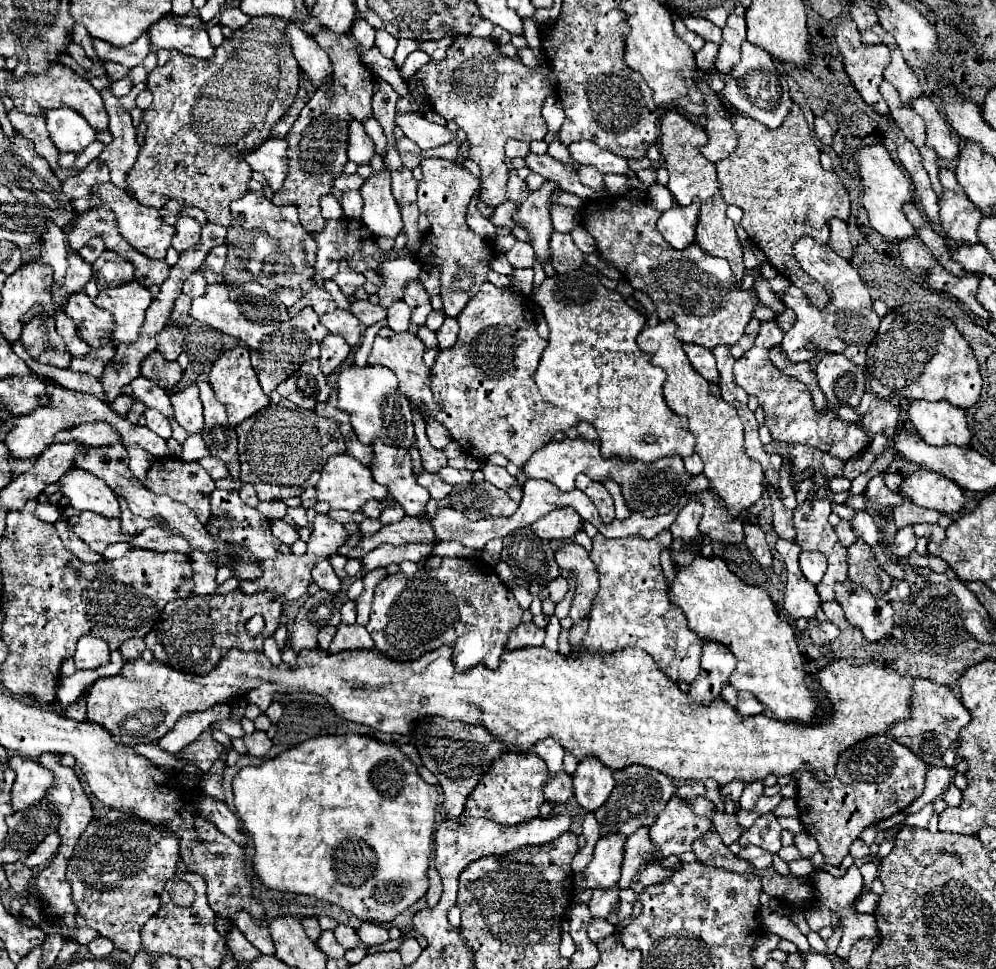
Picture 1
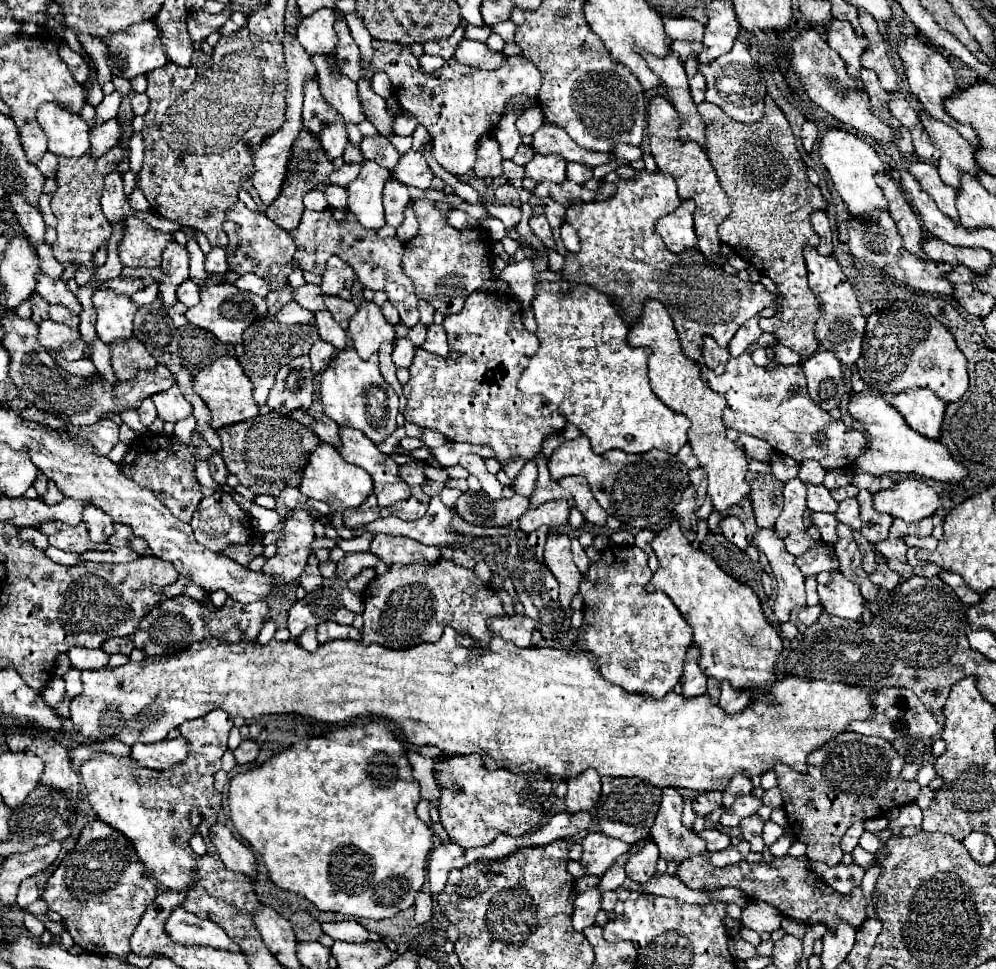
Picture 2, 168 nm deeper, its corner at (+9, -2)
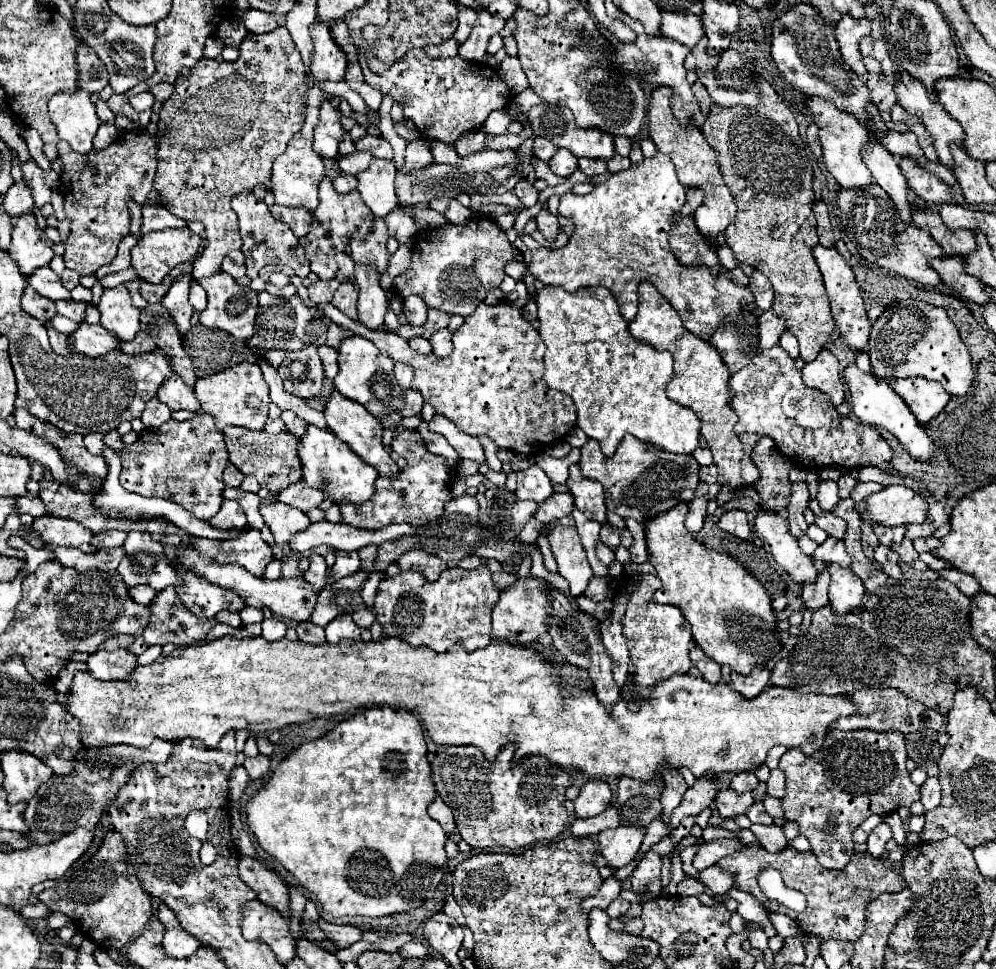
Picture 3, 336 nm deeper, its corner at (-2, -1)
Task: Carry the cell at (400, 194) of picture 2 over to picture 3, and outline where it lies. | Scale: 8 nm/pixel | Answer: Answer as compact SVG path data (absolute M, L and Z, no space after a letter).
M395 207L387 217L385 217L385 223L387 223L387 229L389 229L389 235L395 237L399 243L407 243L415 233L417 233L417 227L409 215L407 209L399 209Z

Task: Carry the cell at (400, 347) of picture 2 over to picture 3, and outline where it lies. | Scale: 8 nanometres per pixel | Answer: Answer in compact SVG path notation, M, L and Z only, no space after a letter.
M395 363L395 369L393 369L393 375L397 379L397 385L401 387L401 391L407 391L411 387L411 367L409 365L403 365L403 363Z

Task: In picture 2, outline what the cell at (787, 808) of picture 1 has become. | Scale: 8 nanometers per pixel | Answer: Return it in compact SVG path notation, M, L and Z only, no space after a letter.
M778 786L766 790L762 796L762 802L764 802L764 806L770 806L770 808L782 808L784 802L782 802L782 794L780 794Z

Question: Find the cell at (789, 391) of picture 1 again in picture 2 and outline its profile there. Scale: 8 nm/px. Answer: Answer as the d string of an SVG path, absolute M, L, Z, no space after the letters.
M742 354L738 358L730 358L724 374L720 376L714 374L706 364L700 364L700 374L714 392L728 400L724 410L726 428L748 432L760 440L766 440L776 452L786 454L796 462L812 458L820 462L824 470L850 468L860 452L864 452L864 446L868 446L868 440L862 432L848 428L840 420L836 422L808 396L806 376L800 364L766 370L756 366L750 354Z

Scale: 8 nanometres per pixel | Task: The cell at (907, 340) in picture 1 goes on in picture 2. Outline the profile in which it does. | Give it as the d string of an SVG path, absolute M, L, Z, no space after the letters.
M894 300L888 308L868 316L862 356L856 368L866 386L882 394L930 388L940 400L950 404L958 402L968 390L966 357L958 350L950 330L944 328L928 308L908 300Z

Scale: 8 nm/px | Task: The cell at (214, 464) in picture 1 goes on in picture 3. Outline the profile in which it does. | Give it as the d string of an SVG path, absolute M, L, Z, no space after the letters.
M229 463L227 469L225 469L225 473L223 473L223 481L225 481L225 485L229 485L229 487L239 487L241 481L243 481L243 477L245 477L245 475L243 475L233 463Z

